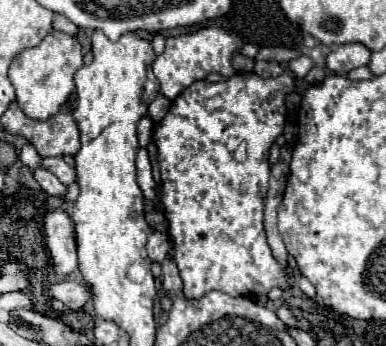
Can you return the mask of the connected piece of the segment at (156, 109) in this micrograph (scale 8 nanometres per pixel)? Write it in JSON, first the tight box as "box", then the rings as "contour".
{"box":[148,94,172,118],"contour":[[[158,94],[156,100],[154,100],[154,102],[150,104],[150,108],[148,108],[148,116],[150,116],[150,118],[154,118],[154,116],[164,116],[164,114],[168,112],[170,104],[172,104],[172,102],[170,102],[166,96]]]}

